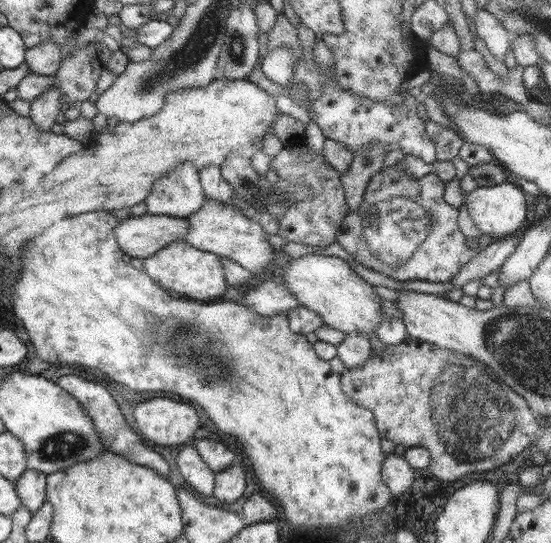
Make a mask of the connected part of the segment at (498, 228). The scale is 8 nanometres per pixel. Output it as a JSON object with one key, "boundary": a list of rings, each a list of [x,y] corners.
{"boundary":[[[510,178],[494,186],[477,187],[462,200],[467,206],[470,220],[481,233],[488,233],[494,240],[514,235],[526,216],[526,204],[520,188],[510,184]]]}

